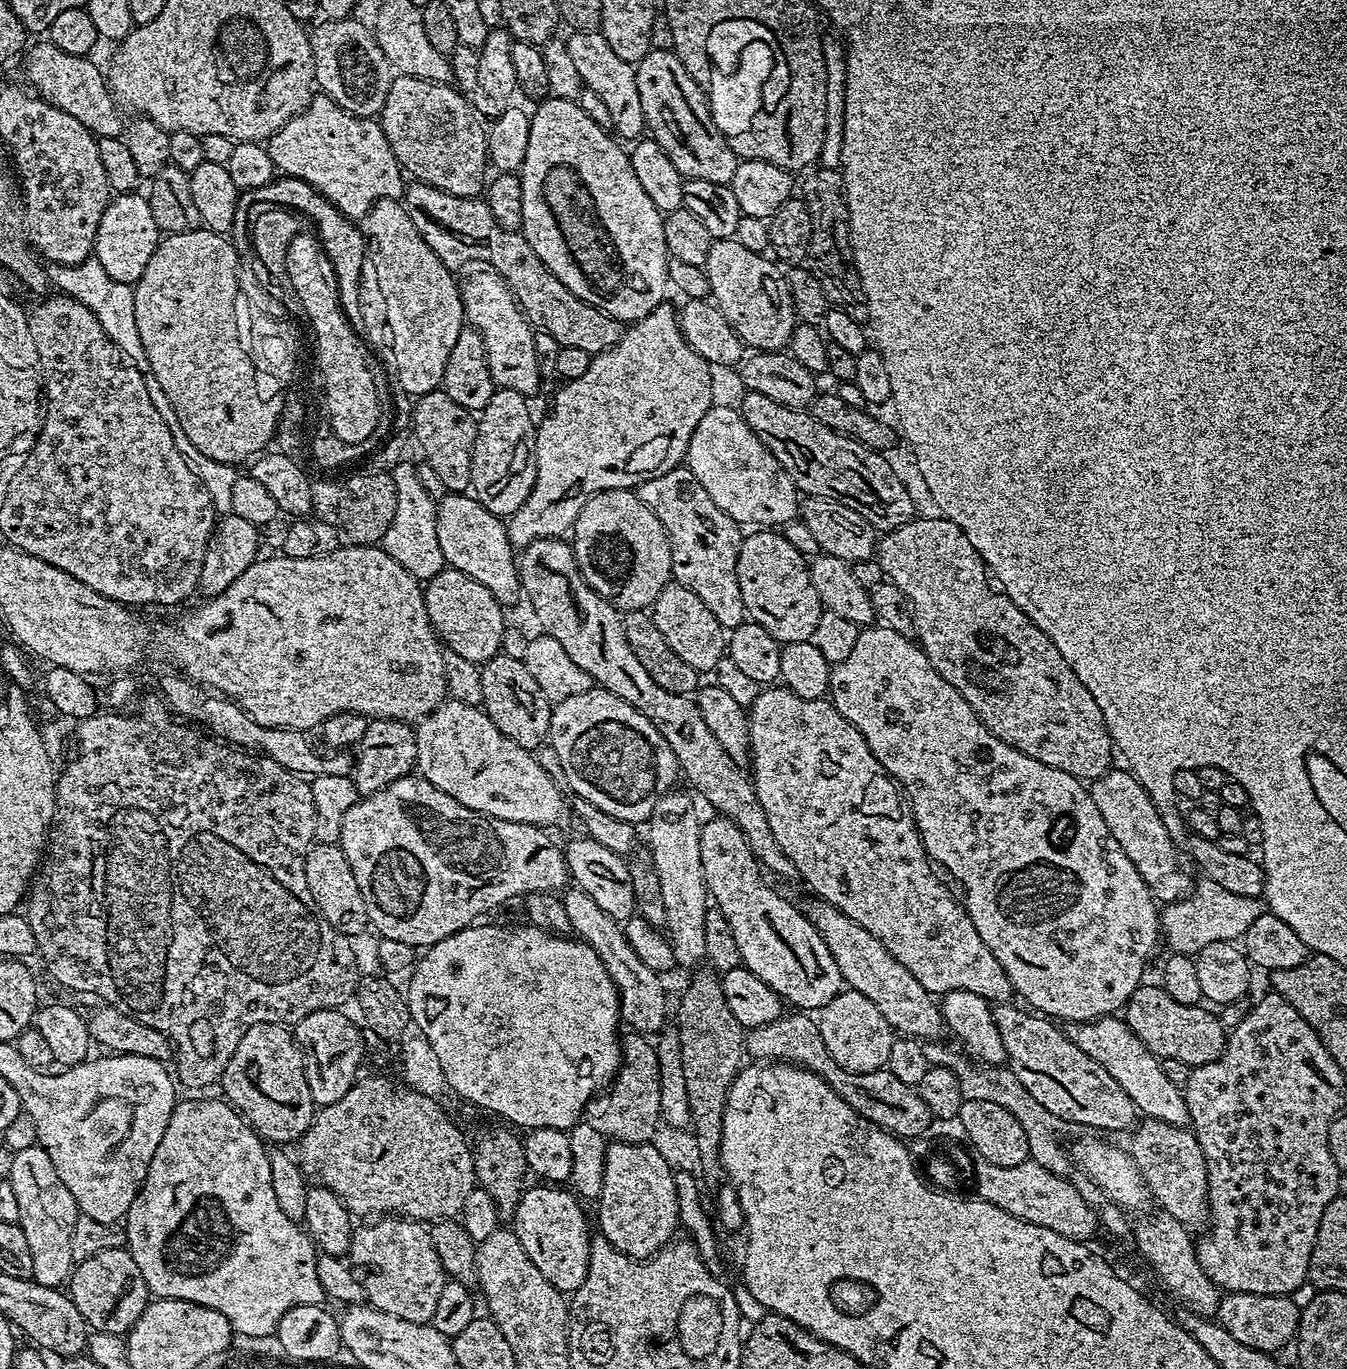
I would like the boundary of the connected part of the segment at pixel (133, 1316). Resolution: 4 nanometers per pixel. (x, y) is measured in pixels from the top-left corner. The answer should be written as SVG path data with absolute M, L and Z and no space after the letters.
M127 1247L102 1250L102 1254L79 1261L73 1267L66 1291L74 1306L82 1310L82 1318L89 1329L119 1336L124 1336L136 1325L150 1302L146 1278L142 1278L142 1270L138 1270Z

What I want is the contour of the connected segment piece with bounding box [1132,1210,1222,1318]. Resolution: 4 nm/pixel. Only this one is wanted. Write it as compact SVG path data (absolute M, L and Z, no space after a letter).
M1160 1210L1133 1225L1135 1249L1152 1266L1165 1288L1180 1300L1180 1304L1199 1316L1215 1317L1221 1291L1198 1262L1195 1241L1184 1224L1169 1212Z

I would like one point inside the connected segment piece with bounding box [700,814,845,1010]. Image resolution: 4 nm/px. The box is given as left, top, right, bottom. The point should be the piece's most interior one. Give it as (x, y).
(776, 942)

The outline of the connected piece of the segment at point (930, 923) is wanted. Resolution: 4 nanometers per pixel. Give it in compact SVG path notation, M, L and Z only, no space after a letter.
M768 686L758 693L756 700L751 704L748 721L752 739L750 775L755 783L758 798L766 810L766 819L770 821L770 830L774 830L774 838L778 838L778 846L782 846L784 854L794 862L796 876L804 879L816 891L813 893L819 899L830 902L835 908L842 910L842 914L846 914L850 918L854 918L854 922L866 926L866 930L870 930L870 934L877 936L886 946L886 950L890 950L890 954L894 954L894 958L898 958L898 962L902 962L902 966L906 966L906 970L910 970L910 974L914 974L914 978L918 978L918 982L922 982L922 986L926 986L928 992L945 994L950 991L968 990L973 994L980 995L993 1005L1009 1003L1013 999L1014 993L1006 970L1002 970L998 958L994 958L994 954L990 954L990 946L986 946L986 942L982 942L982 938L978 938L978 930L974 930L974 922L970 922L968 911L958 899L957 893L955 896L940 881L941 873L934 867L928 851L924 849L920 831L916 829L916 819L912 817L912 809L906 803L905 793L900 785L889 776L888 771L880 765L878 758L874 758L870 746L866 746L866 738L862 738L858 729L850 722L846 722L846 718L842 718L842 714L838 714L836 707L827 699L798 698L798 694L794 694L783 686Z

